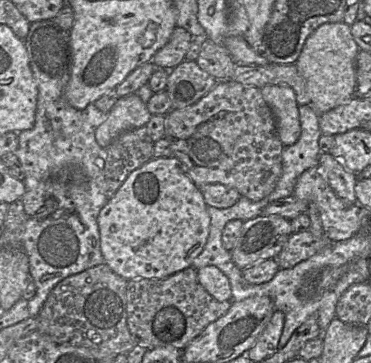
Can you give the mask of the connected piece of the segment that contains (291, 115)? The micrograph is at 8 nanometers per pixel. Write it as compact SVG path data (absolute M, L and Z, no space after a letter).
M265 85L260 91L274 114L276 132L282 144L296 143L301 135L301 125L294 90L289 86Z

